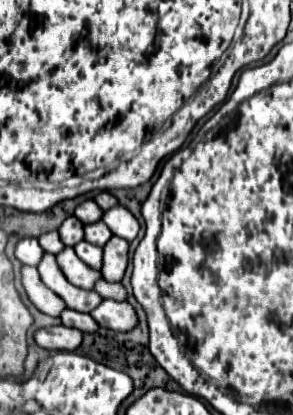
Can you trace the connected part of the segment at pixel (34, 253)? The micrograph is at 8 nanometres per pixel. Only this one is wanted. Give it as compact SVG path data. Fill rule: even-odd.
M24 237L24 239L20 239L18 243L16 243L16 259L20 261L20 263L24 263L24 265L32 265L32 267L36 267L38 263L40 263L40 259L42 259L42 255L44 255L44 251L42 251L42 247L38 245L38 239L34 239L34 237Z

